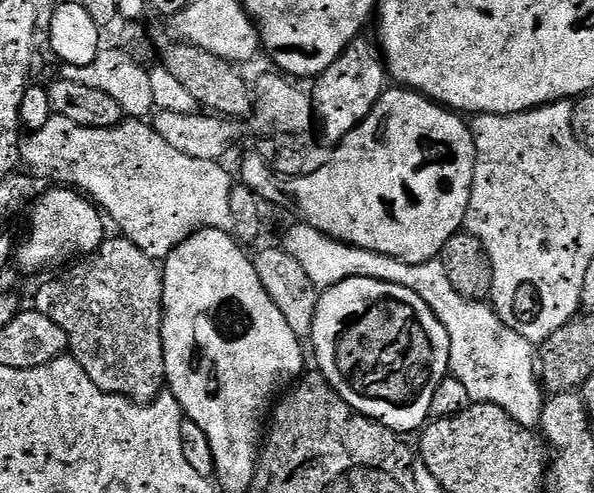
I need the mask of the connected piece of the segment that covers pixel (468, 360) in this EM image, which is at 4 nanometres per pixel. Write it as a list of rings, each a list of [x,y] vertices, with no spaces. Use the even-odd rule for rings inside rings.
[[[399,260],[394,268],[404,270],[402,286],[412,288],[415,297],[428,303],[441,322],[445,324],[450,340],[449,366],[451,373],[467,386],[473,401],[475,403],[488,402],[503,407],[522,425],[527,425],[532,422],[532,419],[535,421],[541,415],[546,398],[542,396],[543,387],[540,383],[539,373],[538,376],[536,374],[538,354],[533,342],[526,339],[512,324],[511,326],[506,324],[488,306],[489,303],[464,297],[457,290],[449,267],[443,261],[435,260],[420,265],[410,265]]]

